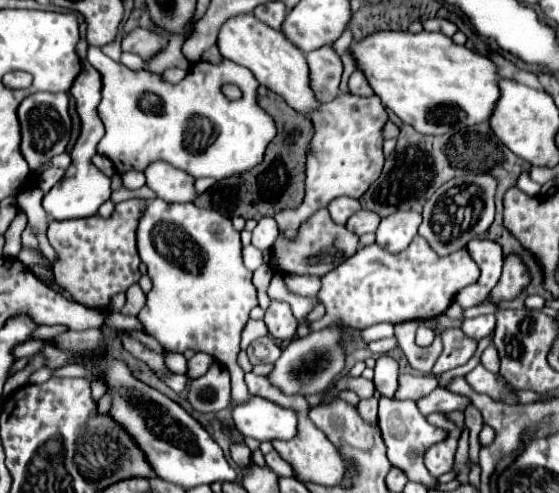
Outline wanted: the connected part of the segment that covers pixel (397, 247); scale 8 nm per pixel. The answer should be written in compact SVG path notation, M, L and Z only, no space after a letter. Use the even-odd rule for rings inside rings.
M398 211L380 221L376 229L376 243L388 253L400 253L414 239L418 225L422 223L422 215L416 211Z

